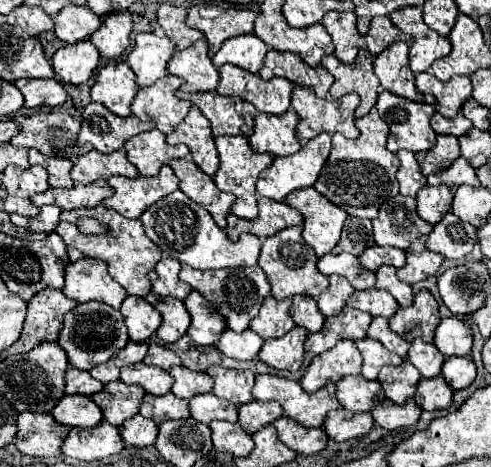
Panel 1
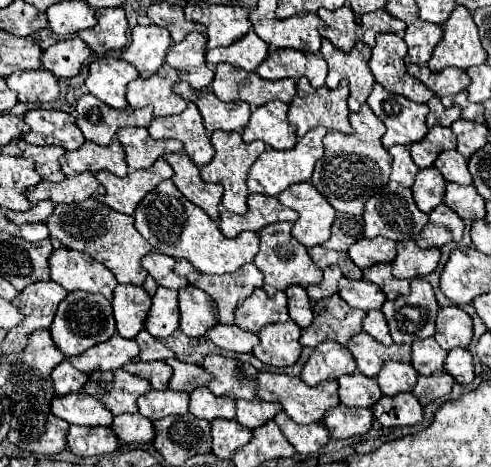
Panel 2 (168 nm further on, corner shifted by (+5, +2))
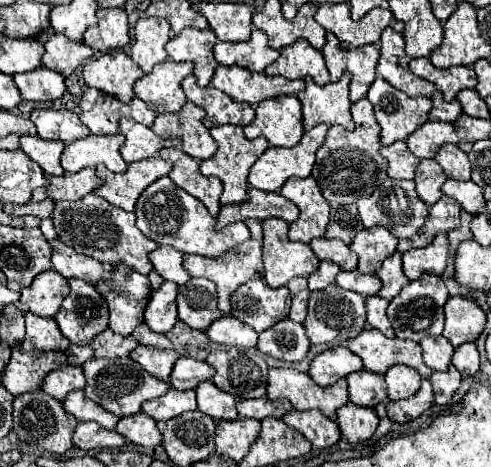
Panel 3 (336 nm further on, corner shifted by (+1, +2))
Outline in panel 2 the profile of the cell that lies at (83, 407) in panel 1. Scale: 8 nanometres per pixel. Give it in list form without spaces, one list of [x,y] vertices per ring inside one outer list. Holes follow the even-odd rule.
[[[71,392],[51,400],[51,412],[69,422],[81,426],[111,426],[113,414],[93,396],[85,392]]]

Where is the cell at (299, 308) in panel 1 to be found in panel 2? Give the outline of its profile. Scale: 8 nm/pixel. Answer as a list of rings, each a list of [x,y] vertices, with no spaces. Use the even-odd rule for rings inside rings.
[[[289,286],[285,290],[287,302],[289,302],[289,316],[299,328],[307,328],[309,322],[313,320],[313,310],[311,310],[311,300],[305,292],[303,286]]]

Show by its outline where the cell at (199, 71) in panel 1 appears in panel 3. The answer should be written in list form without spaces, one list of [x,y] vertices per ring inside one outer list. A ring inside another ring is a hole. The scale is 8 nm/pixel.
[[[185,28],[181,34],[171,38],[165,46],[167,54],[175,62],[193,62],[193,74],[197,76],[197,84],[209,86],[215,74],[215,68],[219,66],[217,60],[213,58],[211,48],[217,44],[217,36],[213,34],[211,28],[205,30],[195,30],[195,28]]]

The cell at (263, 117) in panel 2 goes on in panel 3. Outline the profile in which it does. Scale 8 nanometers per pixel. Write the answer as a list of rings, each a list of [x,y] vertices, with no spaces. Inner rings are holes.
[[[275,96],[255,108],[255,120],[243,128],[249,140],[265,136],[271,146],[297,146],[305,134],[301,102],[295,96]]]

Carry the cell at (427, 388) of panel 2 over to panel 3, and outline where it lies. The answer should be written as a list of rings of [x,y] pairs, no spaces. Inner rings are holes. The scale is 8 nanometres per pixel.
[[[449,366],[447,372],[433,372],[429,382],[435,392],[435,402],[443,406],[443,404],[451,404],[451,398],[461,384],[461,374],[453,366]]]

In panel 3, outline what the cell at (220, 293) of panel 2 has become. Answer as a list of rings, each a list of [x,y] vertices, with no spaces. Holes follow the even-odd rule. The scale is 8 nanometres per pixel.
[[[249,220],[247,222],[249,230],[251,230],[251,238],[245,242],[247,250],[235,250],[233,254],[227,254],[225,258],[219,260],[211,260],[211,258],[201,258],[201,256],[187,256],[183,266],[191,276],[201,276],[201,278],[209,278],[217,284],[217,294],[219,294],[219,310],[223,312],[223,316],[231,316],[231,294],[245,284],[247,280],[255,280],[255,278],[263,278],[263,262],[261,262],[261,222],[257,220]]]

